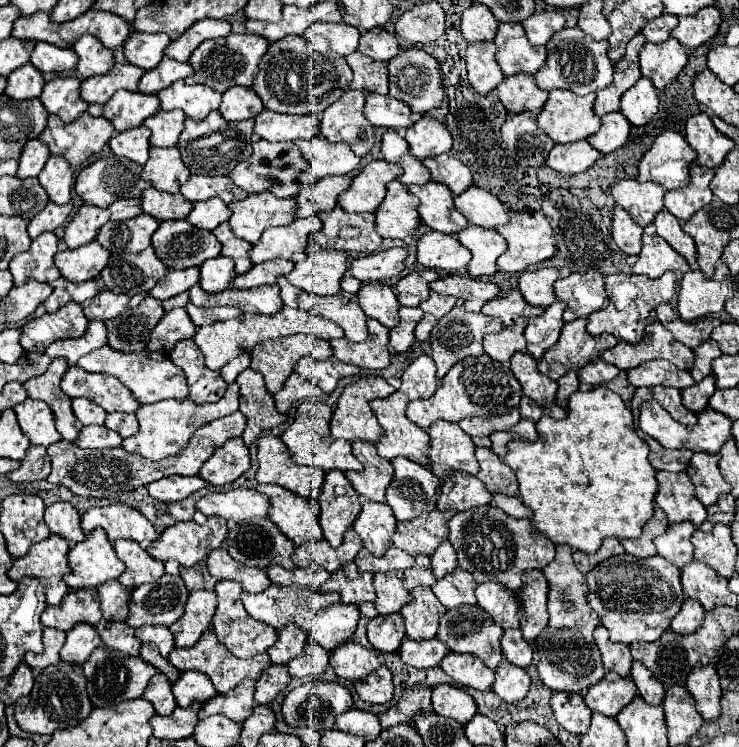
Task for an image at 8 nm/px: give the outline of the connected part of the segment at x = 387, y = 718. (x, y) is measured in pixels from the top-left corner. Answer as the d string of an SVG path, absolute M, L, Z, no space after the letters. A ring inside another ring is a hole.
M413 686L409 688L395 706L387 712L379 714L379 722L383 728L397 724L413 724L413 716L431 714L431 688L429 686Z

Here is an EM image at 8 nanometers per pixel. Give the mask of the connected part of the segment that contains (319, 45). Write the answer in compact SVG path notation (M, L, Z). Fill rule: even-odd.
M285 36L269 46L259 62L259 72L253 80L253 90L263 100L263 106L283 114L315 114L319 116L331 106L351 82L351 68L345 58L331 52L325 38L307 40L305 36Z

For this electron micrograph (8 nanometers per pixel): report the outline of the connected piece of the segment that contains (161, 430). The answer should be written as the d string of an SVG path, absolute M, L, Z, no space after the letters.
M235 382L229 384L225 396L215 404L195 404L189 398L143 404L135 412L137 420L139 420L139 432L135 436L123 440L123 448L131 454L139 454L139 456L149 458L153 462L159 462L167 456L177 456L177 454L181 454L183 448L187 448L187 444L189 444L189 440L197 428L209 424L211 420L217 420L217 418L223 418L223 416L237 412L237 406L239 406L239 386Z

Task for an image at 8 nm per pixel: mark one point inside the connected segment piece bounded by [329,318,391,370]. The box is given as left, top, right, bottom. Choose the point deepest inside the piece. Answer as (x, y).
(373, 354)

